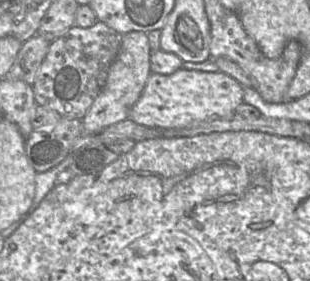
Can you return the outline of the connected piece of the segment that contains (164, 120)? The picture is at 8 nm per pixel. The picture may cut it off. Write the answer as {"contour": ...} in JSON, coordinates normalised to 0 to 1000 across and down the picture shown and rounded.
{"contour":[[[587,242],[548,267],[487,260],[452,349],[426,381],[413,423],[484,456],[594,459],[761,402],[761,384],[781,367],[787,367],[784,306],[735,263],[716,253],[655,256]]]}

